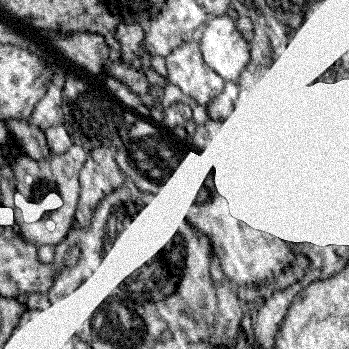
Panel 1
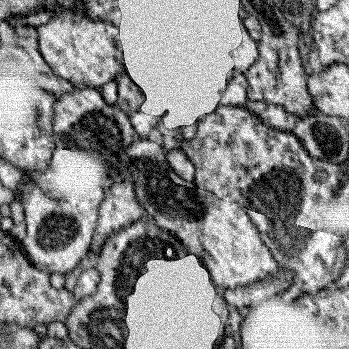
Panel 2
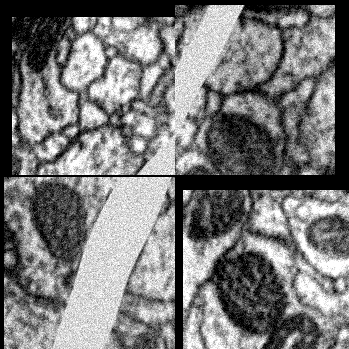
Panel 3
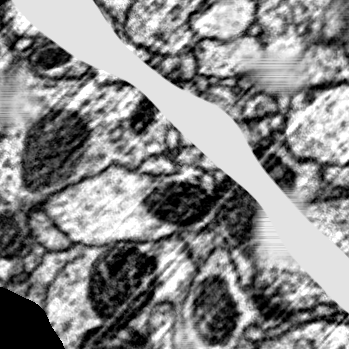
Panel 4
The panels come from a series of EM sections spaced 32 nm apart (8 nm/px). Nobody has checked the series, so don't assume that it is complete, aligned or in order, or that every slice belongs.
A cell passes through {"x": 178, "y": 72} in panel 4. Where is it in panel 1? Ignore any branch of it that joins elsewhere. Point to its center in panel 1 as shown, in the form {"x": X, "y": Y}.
{"x": 223, "y": 109}

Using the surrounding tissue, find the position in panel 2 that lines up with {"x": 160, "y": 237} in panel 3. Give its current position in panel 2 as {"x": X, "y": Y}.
{"x": 232, "y": 220}

